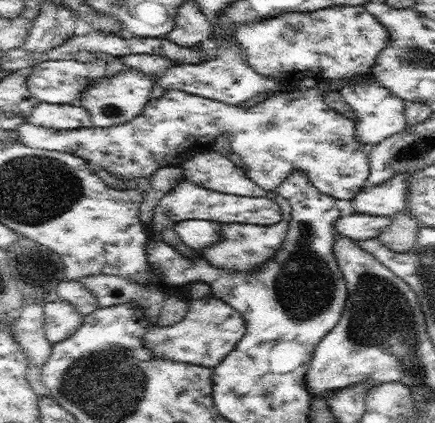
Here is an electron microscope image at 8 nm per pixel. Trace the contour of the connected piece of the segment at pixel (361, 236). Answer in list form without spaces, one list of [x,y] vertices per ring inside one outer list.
[[[356,213],[342,217],[338,221],[340,235],[345,235],[357,242],[379,238],[379,232],[391,223],[390,216],[367,215]]]

